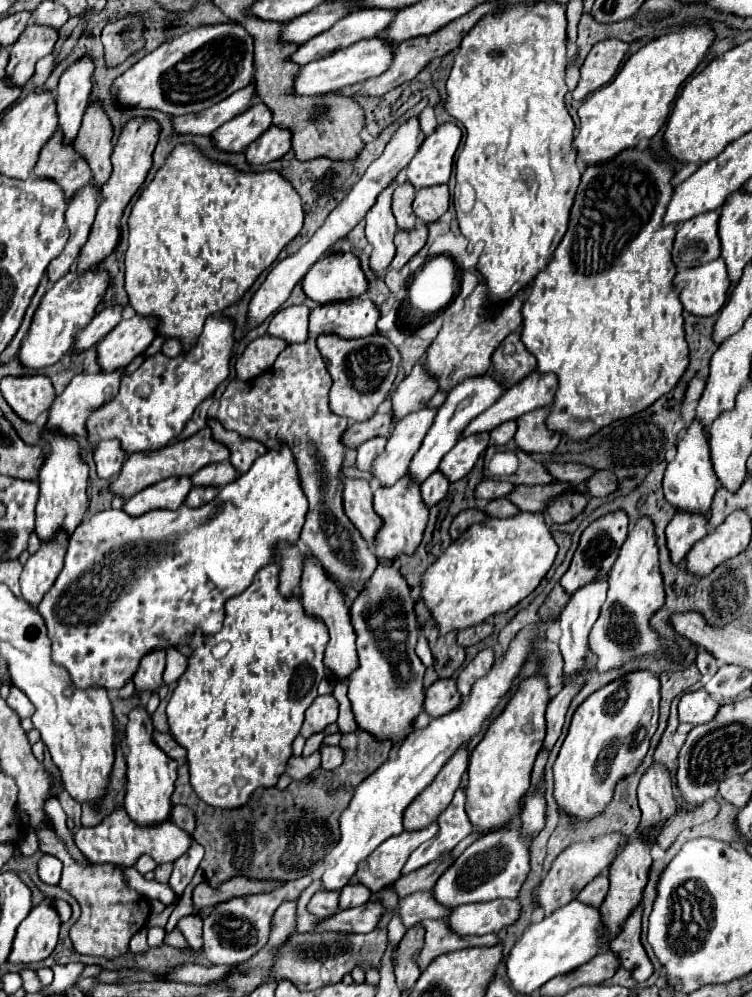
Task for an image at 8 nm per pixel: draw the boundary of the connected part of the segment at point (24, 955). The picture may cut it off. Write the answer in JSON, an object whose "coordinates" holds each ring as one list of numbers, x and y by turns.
{"coordinates":[[44,897,20,923,8,959,14,963,36,963,46,959,58,943,60,923,52,899]]}

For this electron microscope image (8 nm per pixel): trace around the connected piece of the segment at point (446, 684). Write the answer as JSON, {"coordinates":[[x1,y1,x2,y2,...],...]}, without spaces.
{"coordinates":[[438,679,426,689,424,711,430,717,440,717,460,705,460,693,456,691,454,679]]}

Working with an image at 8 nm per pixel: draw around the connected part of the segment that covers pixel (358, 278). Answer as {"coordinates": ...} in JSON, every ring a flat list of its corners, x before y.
{"coordinates":[[332,253,310,267,302,289,312,301,324,305,362,297,368,291,368,279,354,253]]}

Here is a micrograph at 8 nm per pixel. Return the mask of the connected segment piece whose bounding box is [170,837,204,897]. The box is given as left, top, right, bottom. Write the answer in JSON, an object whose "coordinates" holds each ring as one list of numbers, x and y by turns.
{"coordinates":[[190,837,190,839,192,839,192,845,190,845,188,853,184,853,180,859,174,861,174,869,172,869,172,877,170,877,170,887,176,891,178,897,182,895,184,887,190,883,194,871,198,869,200,861,204,857,204,847,200,843,196,843,194,837]]}

